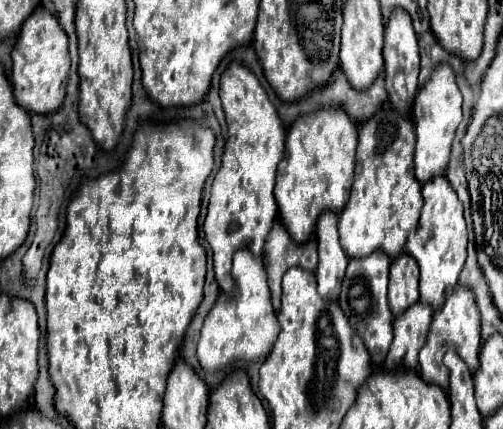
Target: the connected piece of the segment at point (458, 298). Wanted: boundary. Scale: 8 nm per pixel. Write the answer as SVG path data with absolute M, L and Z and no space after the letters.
M459 284L447 296L441 310L435 312L433 324L431 324L431 330L427 336L427 344L419 352L419 374L423 376L423 380L431 382L431 384L439 384L445 390L449 388L449 370L443 364L443 356L445 356L447 348L455 348L457 354L469 366L469 370L475 372L479 368L479 350L481 350L481 334L479 332L481 332L481 324L479 324L479 312L477 312L473 294L469 292L469 288L461 288L461 284Z

